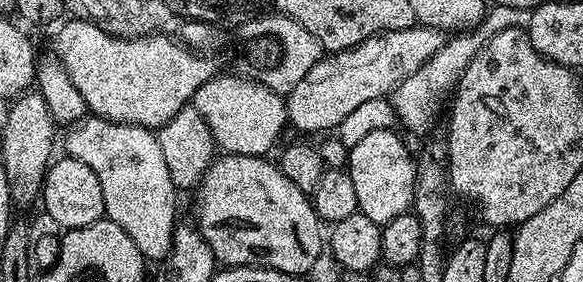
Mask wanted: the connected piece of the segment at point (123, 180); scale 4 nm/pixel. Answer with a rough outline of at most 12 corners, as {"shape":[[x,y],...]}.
{"shape":[[86,117],[64,154],[91,165],[104,218],[145,260],[179,223],[157,135]]}

